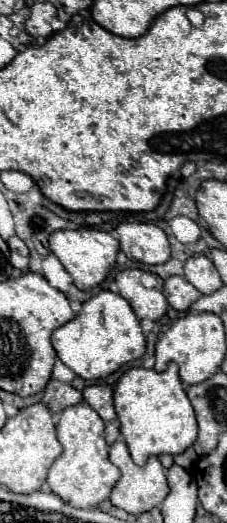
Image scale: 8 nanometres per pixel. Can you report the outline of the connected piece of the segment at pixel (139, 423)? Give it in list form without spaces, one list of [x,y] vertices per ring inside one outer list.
[[[173,362],[165,372],[141,366],[127,368],[113,388],[113,406],[119,420],[121,438],[125,440],[129,456],[137,466],[143,466],[147,458],[159,456],[161,452],[175,456],[191,446],[197,438],[195,414]]]

